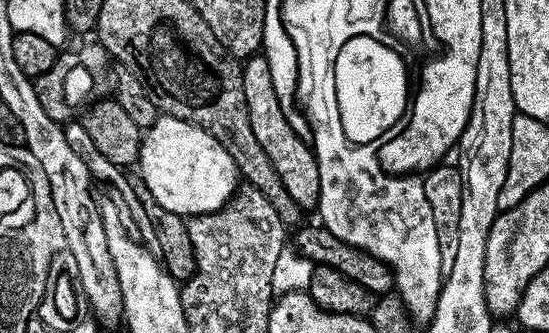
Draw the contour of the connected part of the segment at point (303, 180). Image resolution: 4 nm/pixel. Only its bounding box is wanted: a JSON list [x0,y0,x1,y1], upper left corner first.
[243,52,319,211]

